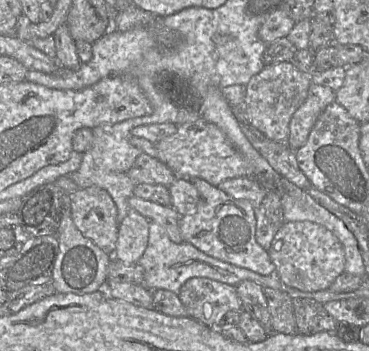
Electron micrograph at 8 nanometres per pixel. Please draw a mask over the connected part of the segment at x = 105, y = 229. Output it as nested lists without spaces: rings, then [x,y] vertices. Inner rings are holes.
[[[96,186],[78,189],[69,195],[75,227],[102,251],[113,256],[119,224],[117,208],[111,196]]]

